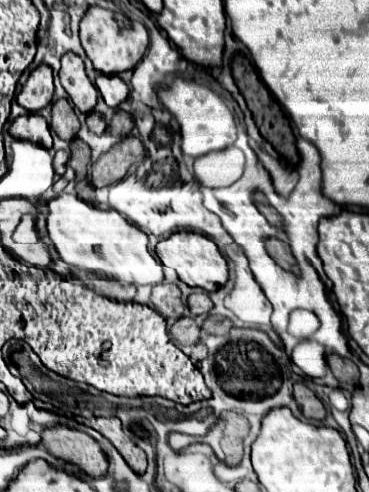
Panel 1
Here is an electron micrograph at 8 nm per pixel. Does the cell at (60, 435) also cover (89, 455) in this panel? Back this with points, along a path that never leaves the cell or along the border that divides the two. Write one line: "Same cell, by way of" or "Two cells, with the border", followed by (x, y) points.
Same cell, by way of (75, 450)

